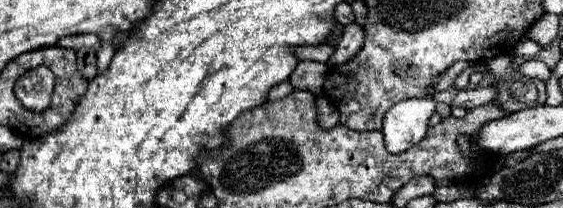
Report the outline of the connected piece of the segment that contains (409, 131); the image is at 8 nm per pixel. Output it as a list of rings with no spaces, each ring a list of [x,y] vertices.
[[[407,99],[393,105],[383,119],[385,149],[389,153],[403,153],[417,145],[427,133],[427,121],[433,113],[433,99]]]

